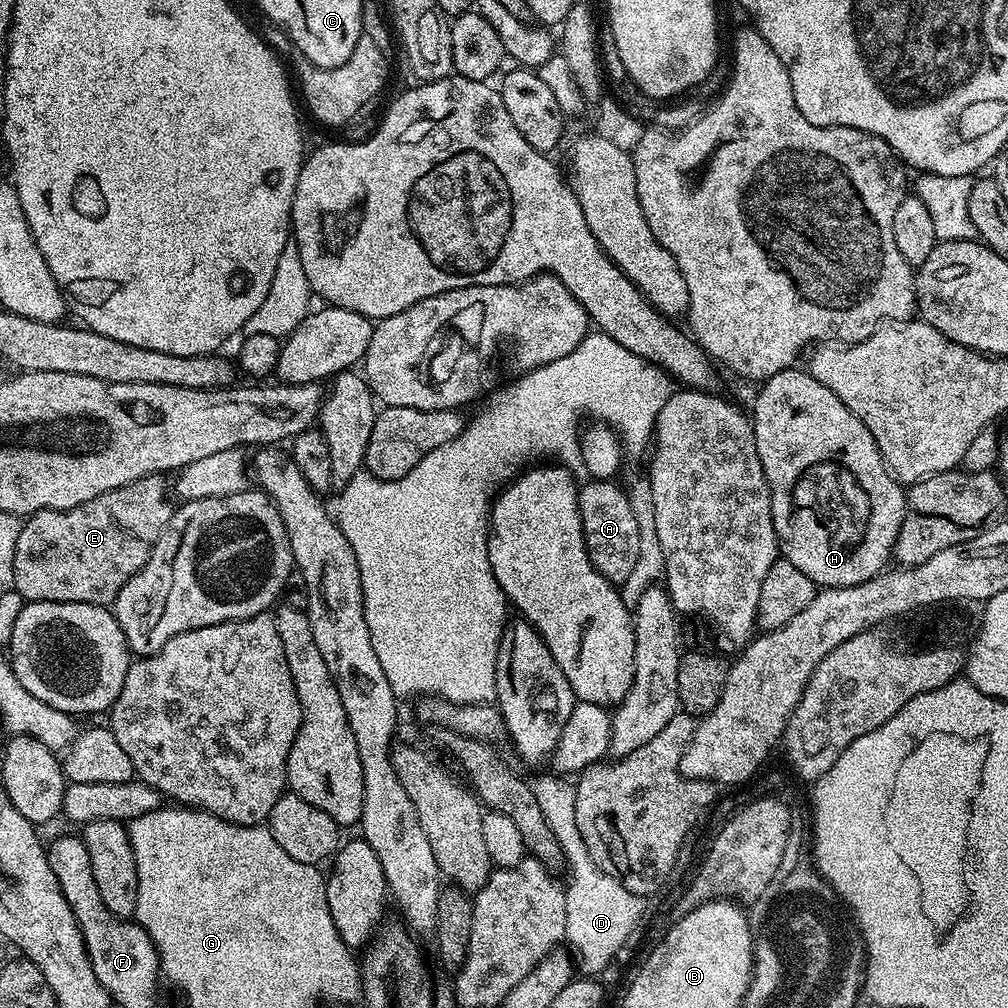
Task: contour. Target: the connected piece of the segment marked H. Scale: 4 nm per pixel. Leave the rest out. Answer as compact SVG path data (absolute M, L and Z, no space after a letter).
M793 366L782 370L763 381L759 388L760 393L757 394L752 408L750 407L750 419L754 430L754 442L758 446L758 458L762 462L762 470L766 474L772 495L772 521L776 531L779 555L785 560L794 562L794 566L798 566L798 570L802 570L802 574L806 574L806 578L813 580L820 588L858 586L874 578L879 572L885 571L893 559L896 539L907 512L907 495L900 481L885 468L884 459L878 450L878 442L874 442L874 434L866 430L862 418L858 418L858 414L850 411L842 402L842 398L834 394L834 390L826 390L826 386L822 386L822 382L818 382L818 378L814 378L811 372L803 367Z

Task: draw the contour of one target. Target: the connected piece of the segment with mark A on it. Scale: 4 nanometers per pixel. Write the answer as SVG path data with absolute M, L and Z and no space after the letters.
M589 479L588 485L583 485L578 494L578 510L582 518L582 530L586 538L586 550L590 554L590 562L612 584L622 586L630 574L634 574L634 565L638 562L638 542L640 531L638 530L638 518L634 518L632 503L628 501L627 491L619 488L611 479Z

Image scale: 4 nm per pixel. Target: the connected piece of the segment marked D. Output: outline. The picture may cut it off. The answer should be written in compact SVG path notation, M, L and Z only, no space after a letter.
M544 774L531 781L534 798L541 807L558 844L563 851L565 867L570 876L566 879L566 930L565 941L578 950L577 965L588 976L599 975L625 944L633 932L644 910L645 899L628 891L616 878L610 877L590 858L586 842L577 826L575 807L577 805L576 785L567 777L558 774Z

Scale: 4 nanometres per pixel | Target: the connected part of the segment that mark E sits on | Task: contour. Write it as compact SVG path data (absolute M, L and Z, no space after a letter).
M157 474L154 476L143 476L141 480L130 482L126 486L122 486L118 490L110 490L106 494L98 494L98 498L90 498L90 502L86 502L82 506L74 506L65 512L58 510L38 511L34 515L27 517L20 527L18 543L15 546L14 554L14 590L16 594L20 594L23 601L32 603L34 601L62 601L62 602L82 602L83 604L102 605L104 607L113 605L120 592L122 586L138 572L148 560L152 548L158 542L158 538L162 534L162 530L170 522L174 511L174 504L168 501L168 492L170 496L170 488L164 485L165 477Z

